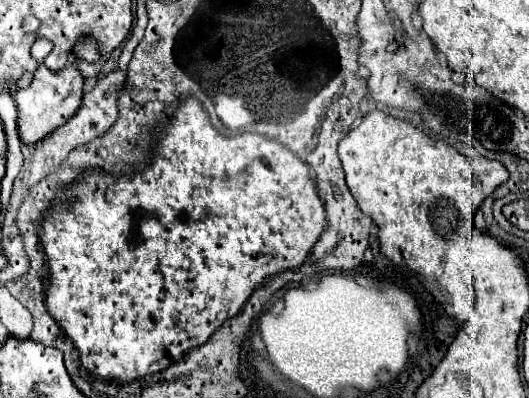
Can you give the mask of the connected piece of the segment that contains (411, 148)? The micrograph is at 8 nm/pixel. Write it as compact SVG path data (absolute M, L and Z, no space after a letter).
M382 111L368 113L356 129L340 141L338 155L346 173L346 185L354 195L360 211L378 225L380 253L396 265L406 265L424 279L436 285L424 285L434 299L444 307L444 311L460 323L470 321L474 309L474 283L472 271L466 261L468 245L463 239L472 231L472 215L480 203L508 179L508 171L500 161L492 161L474 151L474 165L458 153L454 147L432 141L422 131L406 121L394 119Z

